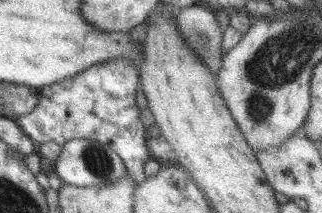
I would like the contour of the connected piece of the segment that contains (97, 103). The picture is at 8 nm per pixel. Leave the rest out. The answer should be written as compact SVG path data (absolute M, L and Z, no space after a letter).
M110 59L106 63L96 63L91 67L78 72L57 83L38 87L40 100L32 112L20 115L16 122L23 132L36 144L42 145L46 142L54 142L62 147L67 141L75 139L94 140L100 144L110 146L118 157L123 161L129 180L138 186L147 177L144 174L144 165L153 157L150 154L146 140L151 130L144 126L140 119L140 110L136 105L136 92L140 87L139 69L128 59Z

